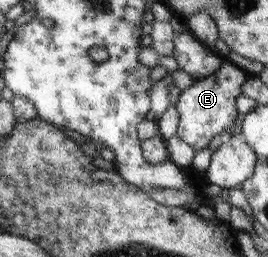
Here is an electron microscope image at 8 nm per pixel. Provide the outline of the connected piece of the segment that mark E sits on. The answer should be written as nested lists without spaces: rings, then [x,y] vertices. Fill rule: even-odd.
[[[229,59],[222,61],[221,67],[210,76],[200,79],[194,78],[190,87],[182,90],[179,101],[172,104],[179,116],[177,135],[196,151],[208,149],[208,144],[214,136],[227,136],[226,130],[234,126],[241,119],[236,108],[236,101],[241,94],[241,84],[250,74]]]

